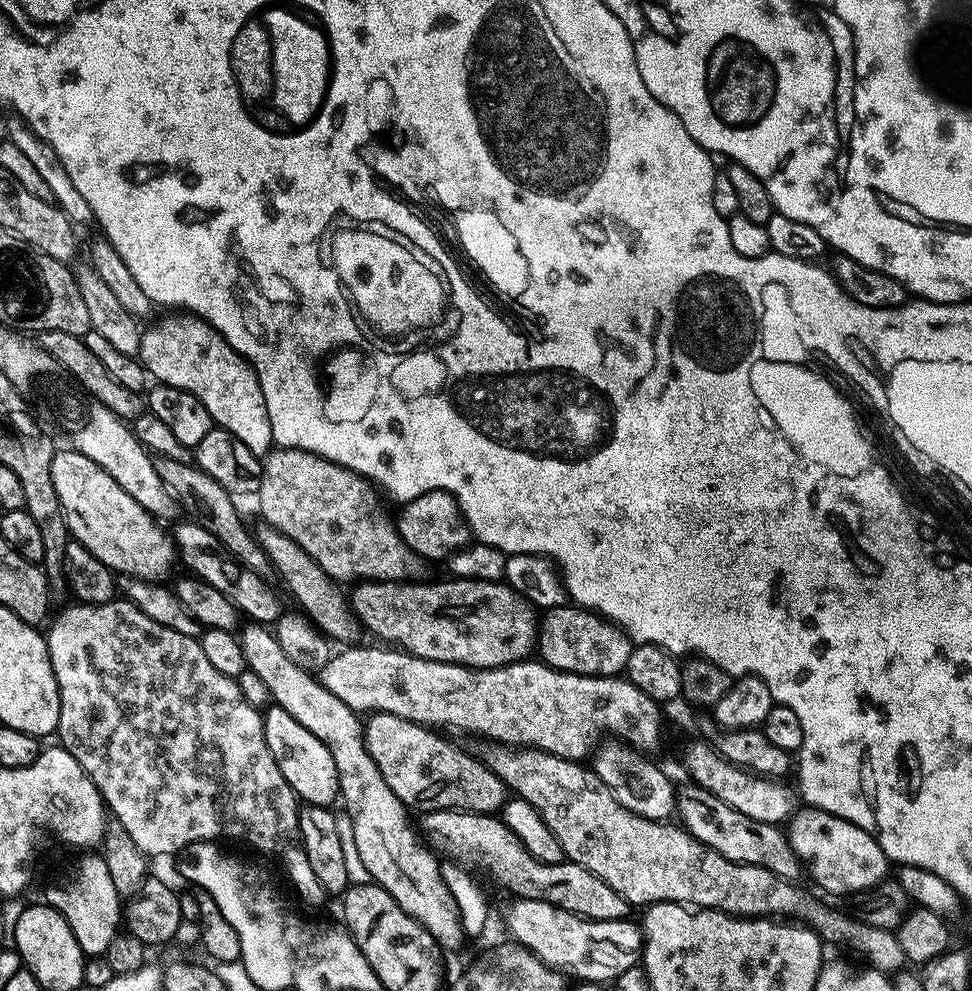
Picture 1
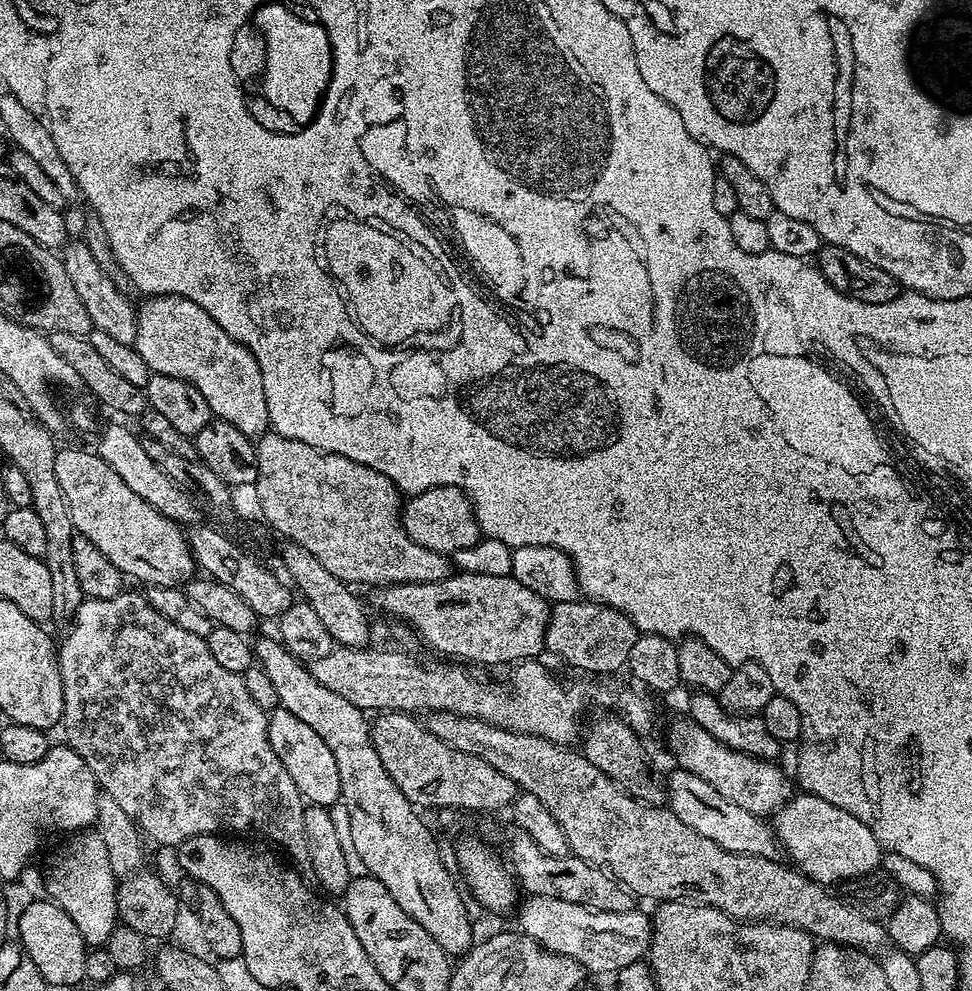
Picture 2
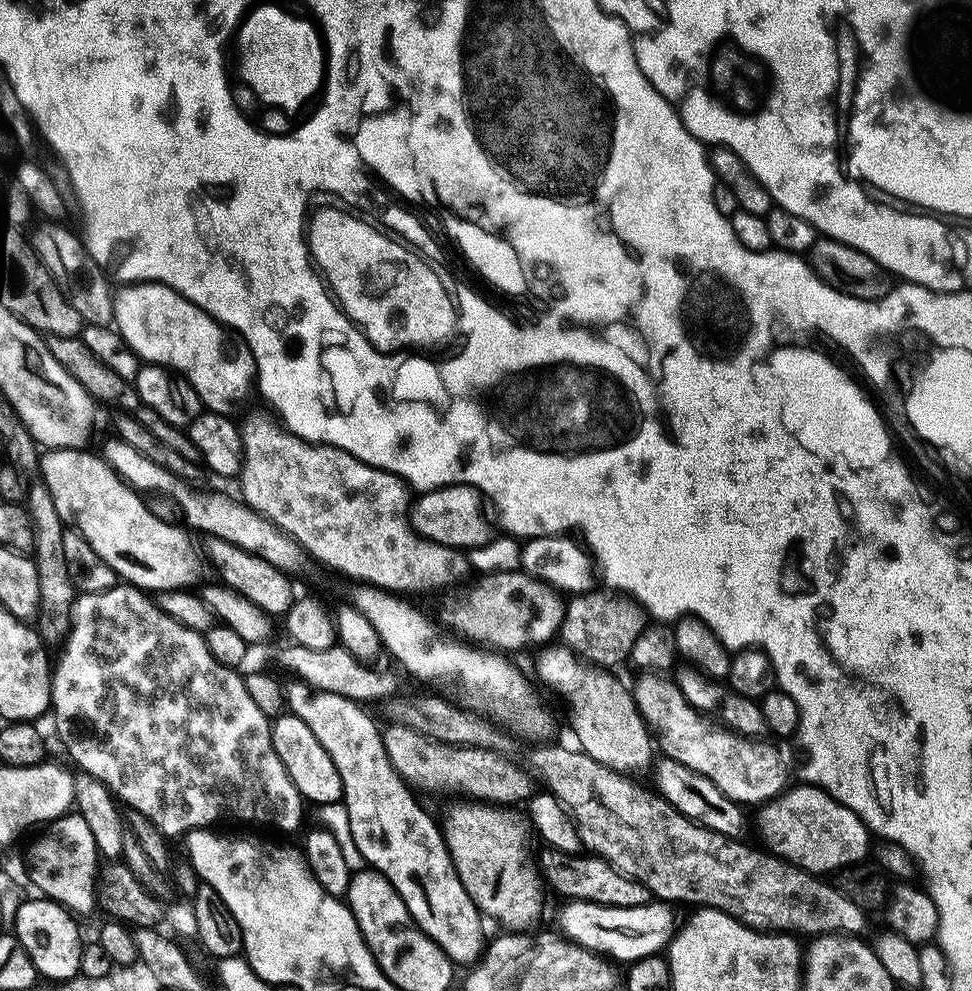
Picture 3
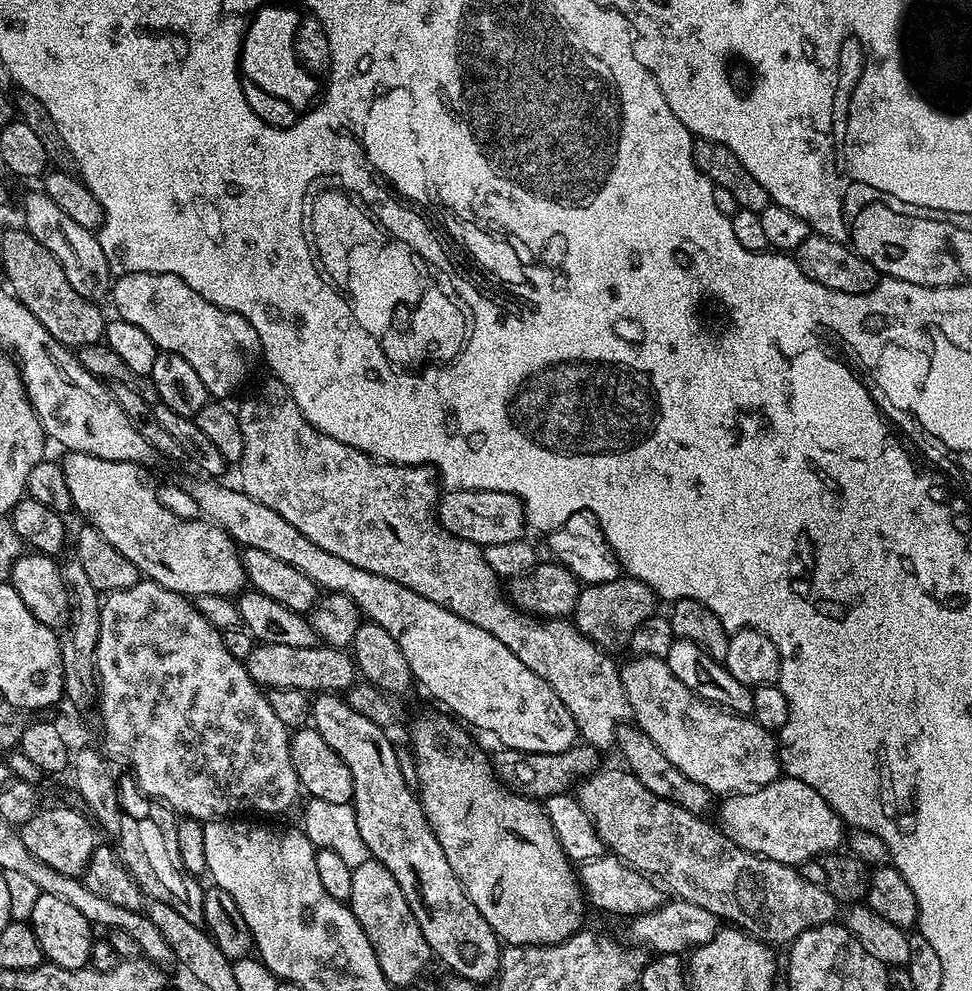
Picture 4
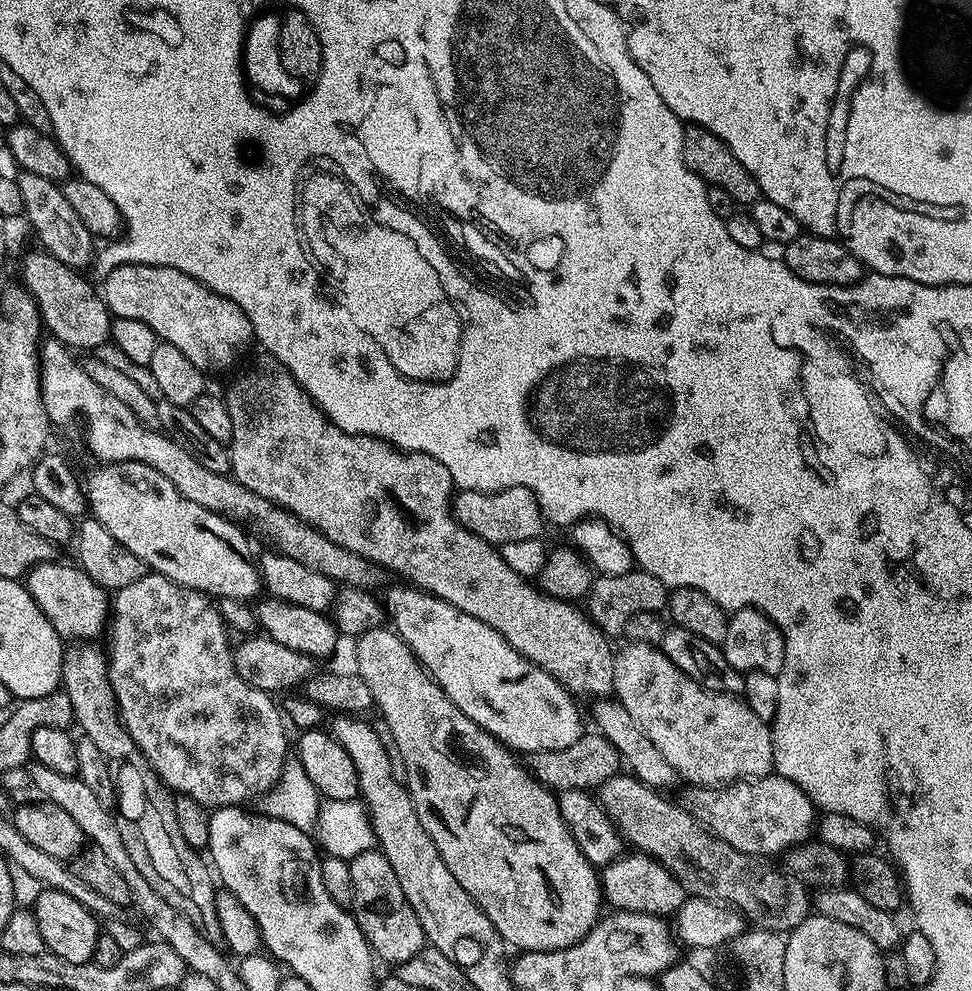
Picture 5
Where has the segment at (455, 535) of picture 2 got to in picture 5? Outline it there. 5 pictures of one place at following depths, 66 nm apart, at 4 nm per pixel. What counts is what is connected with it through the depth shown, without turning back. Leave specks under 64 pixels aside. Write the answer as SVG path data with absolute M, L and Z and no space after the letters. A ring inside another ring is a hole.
M522 486L503 488L500 492L457 491L452 502L452 514L458 523L466 526L466 530L478 534L478 538L493 546L537 538L541 535L540 527L546 524L536 495Z

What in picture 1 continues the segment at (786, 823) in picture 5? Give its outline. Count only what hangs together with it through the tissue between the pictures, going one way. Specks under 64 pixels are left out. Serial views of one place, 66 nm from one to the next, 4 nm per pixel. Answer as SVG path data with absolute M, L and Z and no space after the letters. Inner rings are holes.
M804 806L801 809L787 821L786 835L807 871L808 868L812 871L818 887L825 888L832 896L852 896L855 892L867 893L884 883L889 875L890 861L875 836L854 826L854 822L846 822L846 818L838 818L820 808Z

